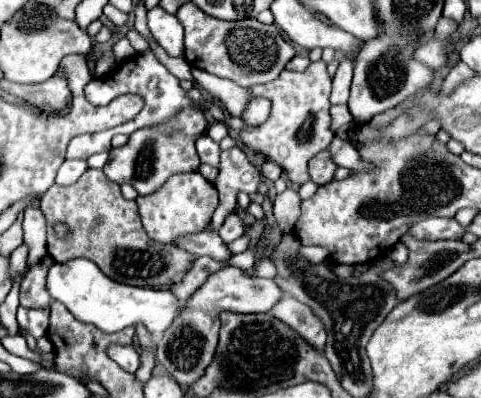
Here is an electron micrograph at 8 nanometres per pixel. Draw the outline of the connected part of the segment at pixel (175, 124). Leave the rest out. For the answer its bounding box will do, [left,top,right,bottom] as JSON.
[103,106,209,196]

